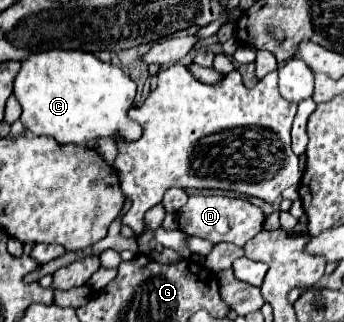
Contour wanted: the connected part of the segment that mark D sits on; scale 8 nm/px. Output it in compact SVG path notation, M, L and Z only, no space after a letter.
M189 196L189 202L177 212L179 228L197 238L205 238L213 244L219 242L233 242L235 246L245 246L255 234L263 230L263 212L243 198L229 198L229 196Z

